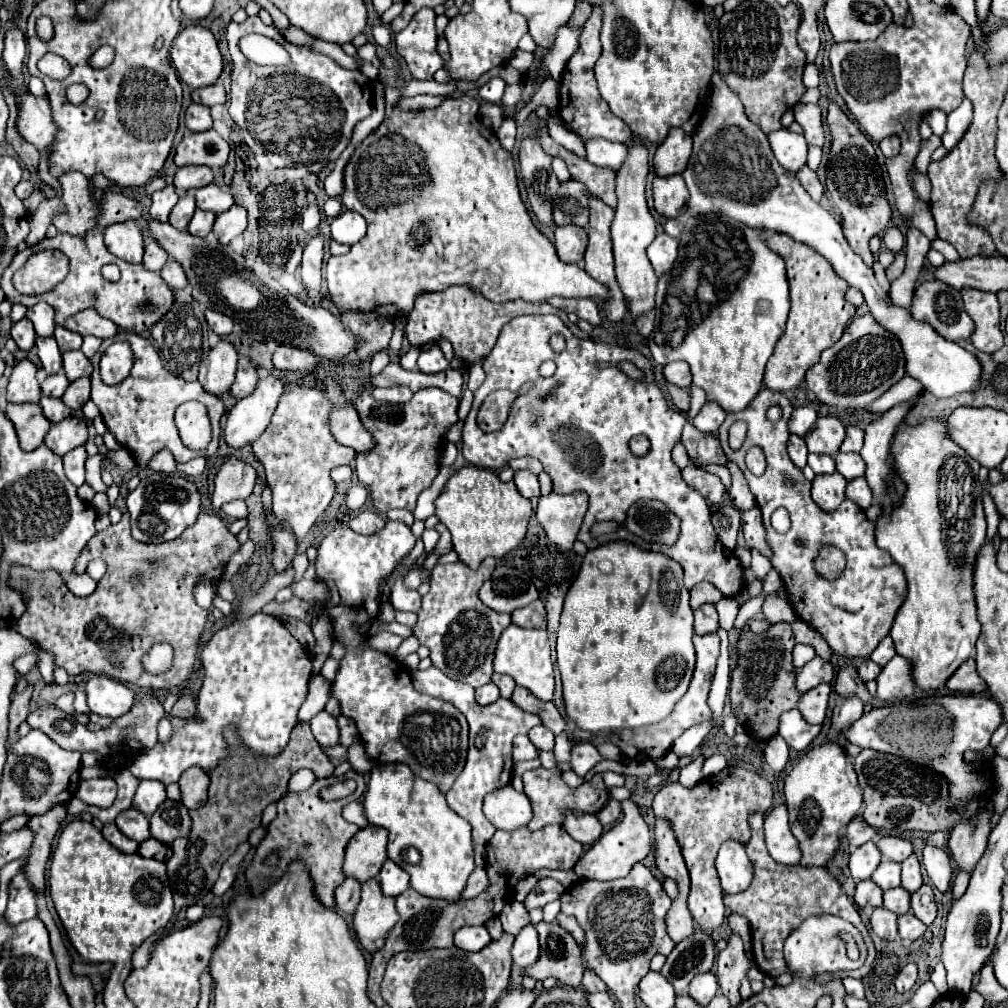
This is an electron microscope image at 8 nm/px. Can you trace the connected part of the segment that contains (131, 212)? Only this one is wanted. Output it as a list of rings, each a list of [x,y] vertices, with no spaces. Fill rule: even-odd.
[[[105,193],[105,199],[101,201],[101,217],[99,225],[109,227],[111,223],[127,221],[127,219],[139,219],[143,215],[143,205],[123,193]]]

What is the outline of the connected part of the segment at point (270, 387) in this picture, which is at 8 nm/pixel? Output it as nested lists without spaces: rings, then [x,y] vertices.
[[[265,373],[259,379],[257,389],[249,397],[237,401],[229,411],[223,431],[227,445],[233,449],[241,449],[259,439],[259,435],[267,429],[267,423],[271,421],[281,393],[283,383],[277,381],[271,373]]]

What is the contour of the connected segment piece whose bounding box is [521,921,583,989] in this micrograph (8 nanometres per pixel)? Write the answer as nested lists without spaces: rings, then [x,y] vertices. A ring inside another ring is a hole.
[[[537,923],[535,925],[539,933],[539,959],[529,969],[521,969],[521,975],[529,975],[537,981],[543,981],[547,977],[555,977],[559,985],[569,989],[579,989],[583,979],[583,967],[581,967],[581,949],[577,941],[565,931],[559,923]]]

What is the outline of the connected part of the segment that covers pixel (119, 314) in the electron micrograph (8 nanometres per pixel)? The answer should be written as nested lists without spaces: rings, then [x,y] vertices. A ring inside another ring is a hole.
[[[91,229],[91,231],[87,231],[85,237],[71,237],[71,235],[61,235],[59,233],[53,239],[43,239],[37,245],[19,251],[15,255],[13,263],[5,269],[1,285],[3,285],[3,291],[5,291],[9,303],[21,303],[25,307],[31,307],[33,303],[37,303],[37,299],[49,303],[55,309],[57,325],[63,325],[67,317],[71,317],[71,315],[75,315],[75,313],[79,313],[79,311],[83,311],[87,307],[93,307],[99,315],[103,315],[103,317],[111,319],[113,323],[117,323],[119,329],[135,331],[135,333],[149,331],[155,321],[163,319],[163,315],[173,307],[173,301],[175,301],[173,291],[169,289],[167,283],[163,283],[159,273],[147,271],[141,265],[131,265],[131,263],[111,255],[105,249],[103,231],[101,229]],[[47,247],[55,247],[57,251],[63,251],[63,255],[67,255],[67,259],[69,259],[69,273],[67,273],[67,277],[63,279],[63,283],[59,283],[59,287],[55,287],[55,289],[51,289],[51,291],[47,291],[47,293],[43,293],[39,297],[37,295],[23,295],[23,293],[19,293],[13,287],[13,281],[11,281],[13,273],[27,261],[27,257],[31,255],[29,251],[39,251],[39,249],[47,249]],[[107,263],[115,263],[121,269],[121,279],[117,283],[109,283],[109,281],[103,279],[101,267],[107,265]]]

